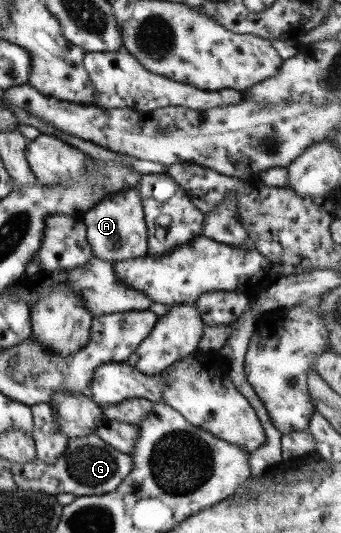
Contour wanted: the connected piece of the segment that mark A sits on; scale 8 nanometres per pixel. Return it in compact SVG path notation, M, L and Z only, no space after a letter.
M136 186L118 190L111 197L102 198L79 218L85 225L85 238L95 258L113 263L142 257L148 251L147 229Z

